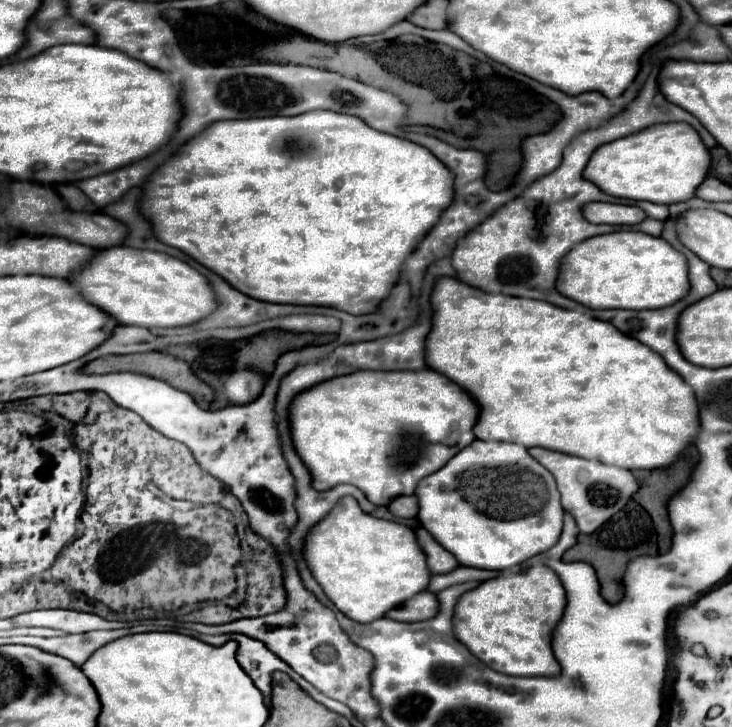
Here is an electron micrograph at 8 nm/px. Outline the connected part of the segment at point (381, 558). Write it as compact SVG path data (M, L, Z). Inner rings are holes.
M344 497L330 513L312 529L306 537L306 549L304 557L308 561L308 567L316 581L322 585L324 593L334 601L334 605L348 615L354 621L368 623L376 617L384 617L392 605L400 605L400 601L406 601L408 597L414 597L420 593L420 589L428 589L430 573L428 565L424 565L424 553L420 553L420 547L416 545L416 533L412 533L410 527L376 519L368 513L364 513L354 497Z

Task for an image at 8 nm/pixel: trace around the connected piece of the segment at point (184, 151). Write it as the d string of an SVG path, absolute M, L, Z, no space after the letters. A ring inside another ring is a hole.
M308 111L296 117L266 117L266 119L230 119L218 121L210 125L204 133L194 137L188 145L184 145L166 165L162 165L150 179L146 181L144 197L140 203L140 211L146 219L152 221L156 237L198 263L206 265L220 277L224 277L234 289L240 289L248 297L256 297L258 301L268 303L292 303L292 305L320 305L334 307L352 315L368 315L380 309L382 301L392 293L392 287L398 281L400 267L408 253L412 253L412 245L428 233L440 219L440 213L448 209L448 201L452 201L452 173L448 167L432 157L428 149L416 145L408 139L380 133L358 117L340 115L334 111Z

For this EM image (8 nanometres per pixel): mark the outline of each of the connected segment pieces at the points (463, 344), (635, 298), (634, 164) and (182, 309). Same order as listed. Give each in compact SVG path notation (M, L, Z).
M440 277L436 281L434 293L432 293L432 307L434 307L434 327L426 343L426 363L430 369L446 375L450 381L464 387L476 399L476 403L480 405L480 419L474 427L474 433L478 439L508 441L508 443L518 443L524 447L544 447L544 449L552 449L552 451L560 451L560 453L568 453L568 455L576 455L584 459L602 461L608 465L618 465L628 471L668 467L680 459L680 455L686 451L688 445L694 443L694 435L700 425L700 419L696 417L698 413L696 397L692 397L692 389L688 389L688 383L678 373L672 373L672 369L664 365L664 359L658 353L652 353L652 349L648 349L644 343L632 337L626 337L612 323L592 319L580 311L560 309L546 301L484 293L452 277Z
M616 231L576 245L562 263L558 287L562 295L590 309L664 309L688 293L688 263L662 237Z
M664 123L598 149L586 165L584 177L614 197L672 205L692 199L696 195L696 185L708 177L708 169L710 153L698 131L684 123Z
M134 247L104 249L70 281L80 289L80 293L84 293L84 299L96 303L100 309L114 315L120 325L138 325L146 329L186 327L194 325L196 321L202 321L204 317L208 317L208 313L212 313L212 309L216 309L216 293L212 293L212 285L208 285L208 279L188 263L158 251L142 251Z

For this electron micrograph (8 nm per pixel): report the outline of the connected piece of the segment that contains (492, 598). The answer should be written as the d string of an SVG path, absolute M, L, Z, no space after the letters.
M538 565L512 577L496 577L464 593L454 613L454 633L490 669L504 675L554 677L560 663L552 651L552 633L562 619L566 593L550 567Z

